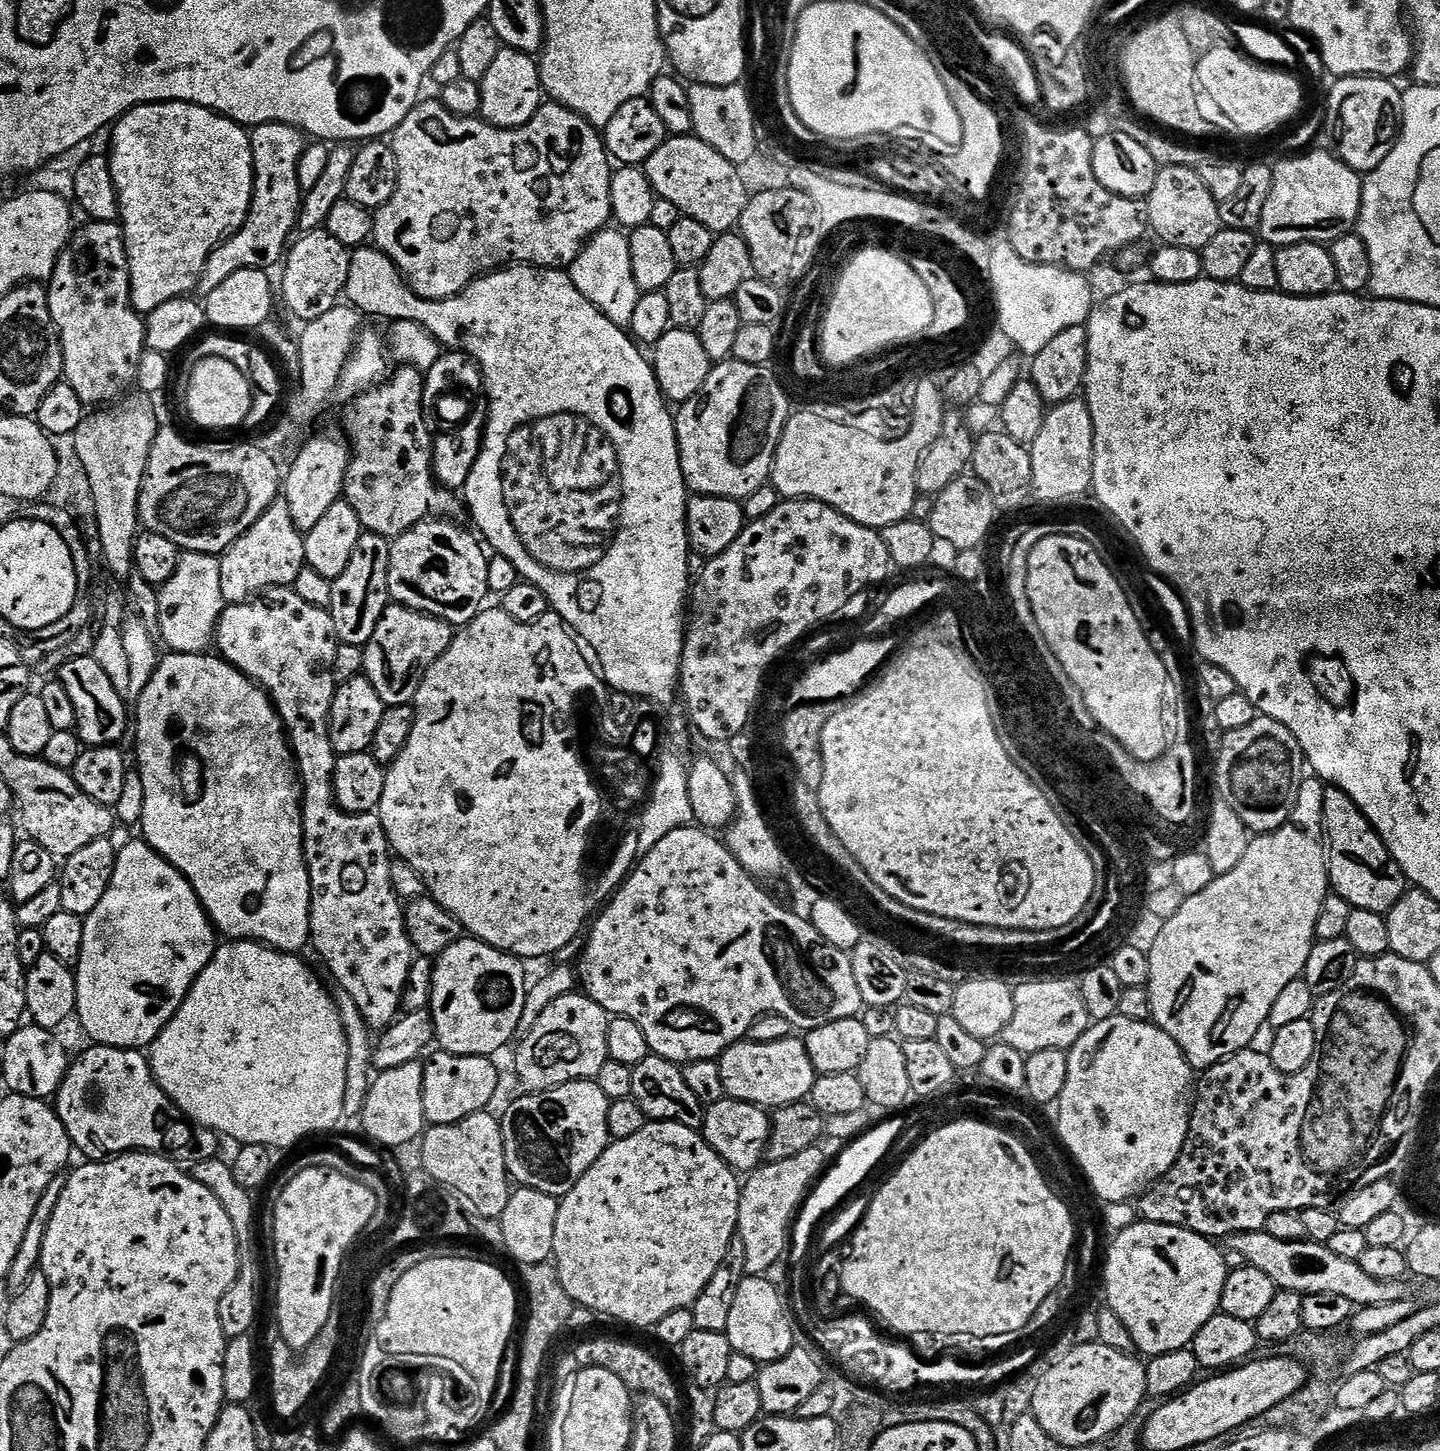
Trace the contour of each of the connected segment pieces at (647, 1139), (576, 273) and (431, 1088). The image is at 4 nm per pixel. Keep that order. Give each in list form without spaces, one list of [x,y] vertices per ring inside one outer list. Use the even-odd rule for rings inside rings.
[[[657,1120],[649,1122],[638,1134],[630,1138],[621,1140],[612,1140],[608,1149],[600,1155],[598,1162],[582,1174],[582,1178],[560,1200],[560,1209],[558,1210],[558,1222],[554,1222],[554,1250],[552,1255],[554,1263],[558,1270],[558,1278],[570,1294],[573,1305],[589,1308],[592,1312],[601,1312],[604,1316],[613,1316],[616,1320],[621,1320],[624,1324],[633,1324],[636,1328],[651,1329],[659,1320],[666,1318],[679,1308],[691,1308],[692,1304],[706,1290],[706,1282],[710,1282],[714,1270],[718,1270],[722,1258],[726,1258],[726,1250],[732,1240],[737,1239],[736,1223],[738,1222],[738,1206],[740,1205],[740,1190],[742,1180],[725,1160],[713,1150],[703,1135],[695,1128],[687,1128],[674,1122]]]
[[[607,228],[598,232],[585,245],[575,262],[568,267],[571,280],[582,294],[600,312],[604,312],[615,325],[631,327],[634,307],[641,291],[634,280],[628,236],[619,229]]]
[[[437,1051],[432,1061],[424,1064],[424,1118],[429,1125],[462,1122],[474,1114],[485,1111],[496,1096],[496,1087],[502,1080],[487,1056],[455,1056]]]

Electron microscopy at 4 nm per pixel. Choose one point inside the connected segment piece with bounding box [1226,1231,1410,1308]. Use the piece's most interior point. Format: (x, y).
(1303, 1266)

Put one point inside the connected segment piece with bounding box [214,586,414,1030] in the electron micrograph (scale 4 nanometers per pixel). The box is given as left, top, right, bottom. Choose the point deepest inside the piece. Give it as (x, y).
(357, 921)

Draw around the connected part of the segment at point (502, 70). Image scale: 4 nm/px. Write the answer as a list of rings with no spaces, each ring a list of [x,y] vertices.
[[[501,47],[490,70],[479,81],[482,102],[480,116],[495,128],[521,128],[530,123],[545,103],[546,93],[540,81],[540,65],[529,53]]]

